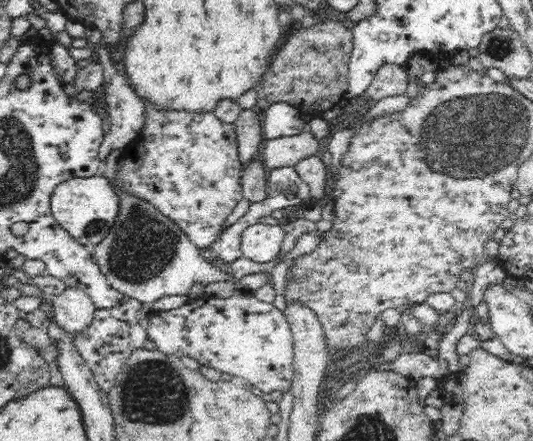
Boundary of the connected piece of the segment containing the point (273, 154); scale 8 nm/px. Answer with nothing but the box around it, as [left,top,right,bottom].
[262,131,320,171]

